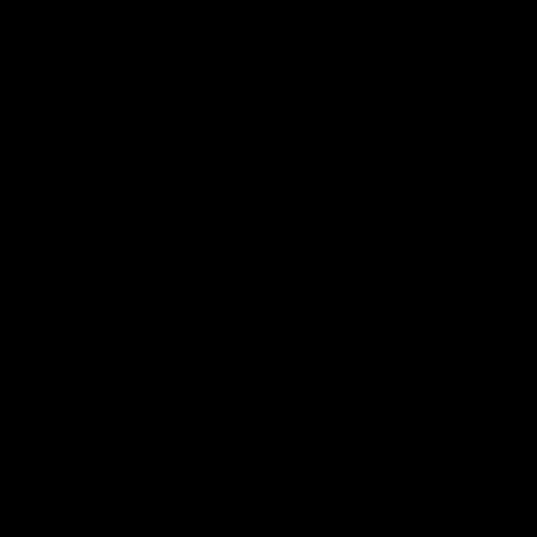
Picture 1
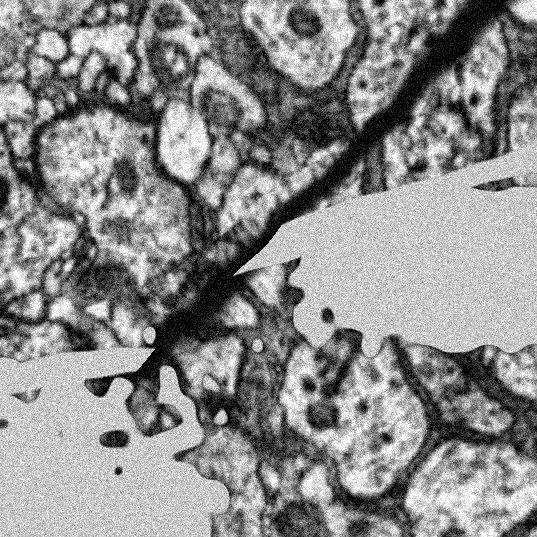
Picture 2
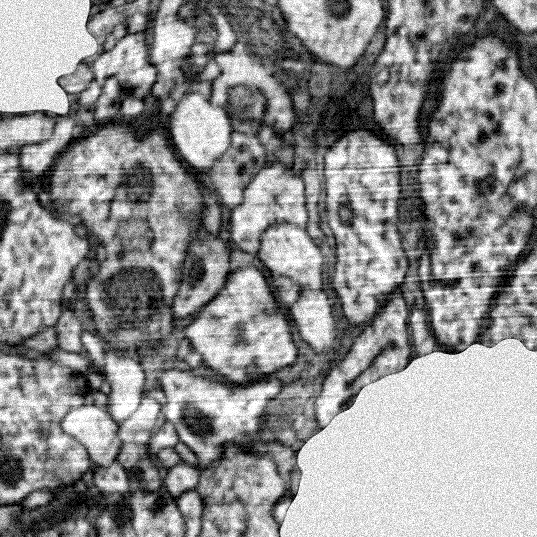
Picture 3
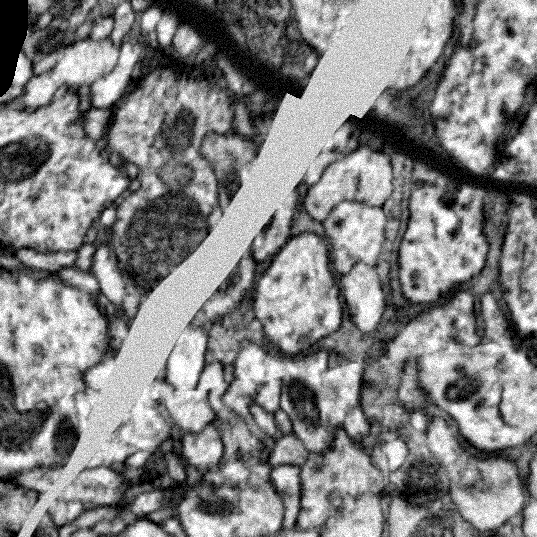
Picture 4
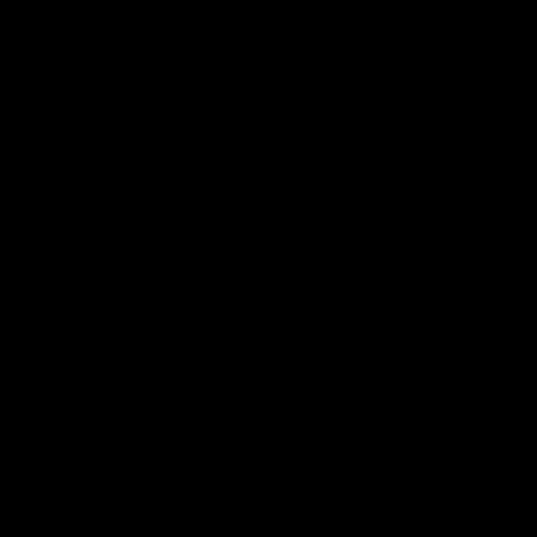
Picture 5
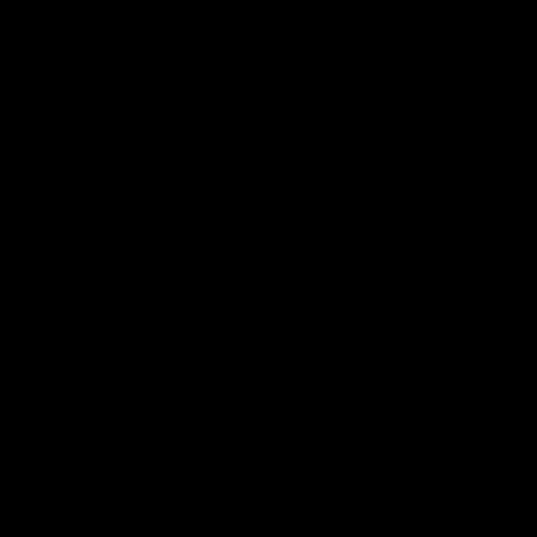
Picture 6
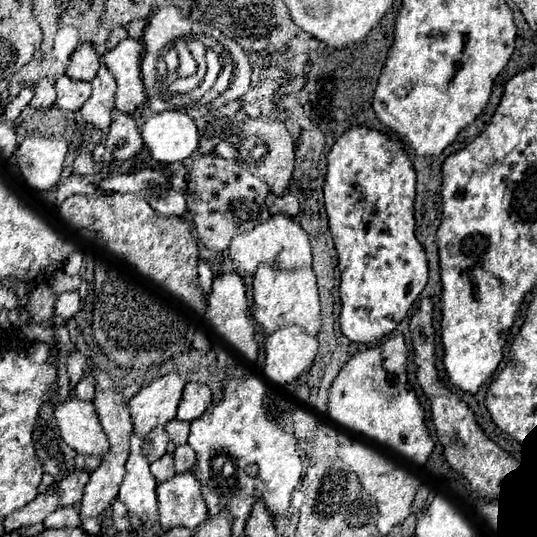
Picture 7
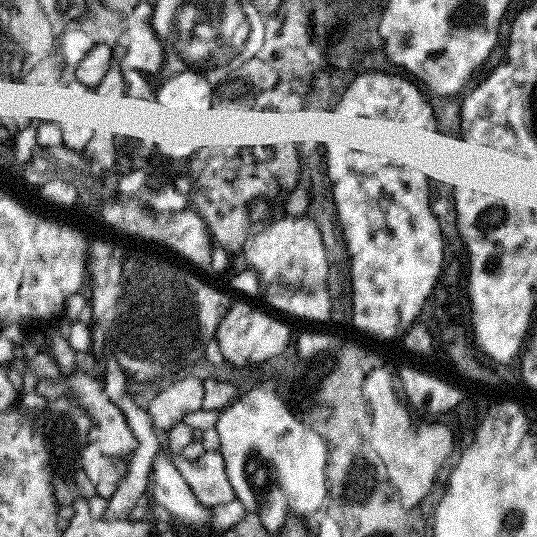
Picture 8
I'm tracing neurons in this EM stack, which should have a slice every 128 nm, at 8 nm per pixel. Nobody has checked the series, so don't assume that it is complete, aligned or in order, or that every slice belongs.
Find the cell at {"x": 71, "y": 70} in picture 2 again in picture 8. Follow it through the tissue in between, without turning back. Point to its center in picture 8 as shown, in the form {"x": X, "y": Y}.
{"x": 77, "y": 133}

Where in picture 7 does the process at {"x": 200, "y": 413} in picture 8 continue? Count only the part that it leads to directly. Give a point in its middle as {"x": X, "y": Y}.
{"x": 178, "y": 432}

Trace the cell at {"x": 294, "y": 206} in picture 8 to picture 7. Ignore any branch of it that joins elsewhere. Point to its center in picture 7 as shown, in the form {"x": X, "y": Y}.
{"x": 288, "y": 204}

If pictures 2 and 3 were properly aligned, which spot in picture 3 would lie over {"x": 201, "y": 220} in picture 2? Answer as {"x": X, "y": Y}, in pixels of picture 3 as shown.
{"x": 218, "y": 218}

